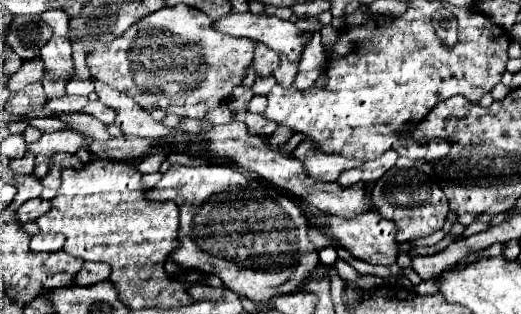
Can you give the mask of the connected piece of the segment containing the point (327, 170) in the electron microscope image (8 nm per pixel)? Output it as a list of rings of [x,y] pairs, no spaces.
[[[304,141],[292,151],[292,155],[306,167],[308,175],[312,175],[316,181],[334,181],[342,171],[338,155],[304,155]]]

